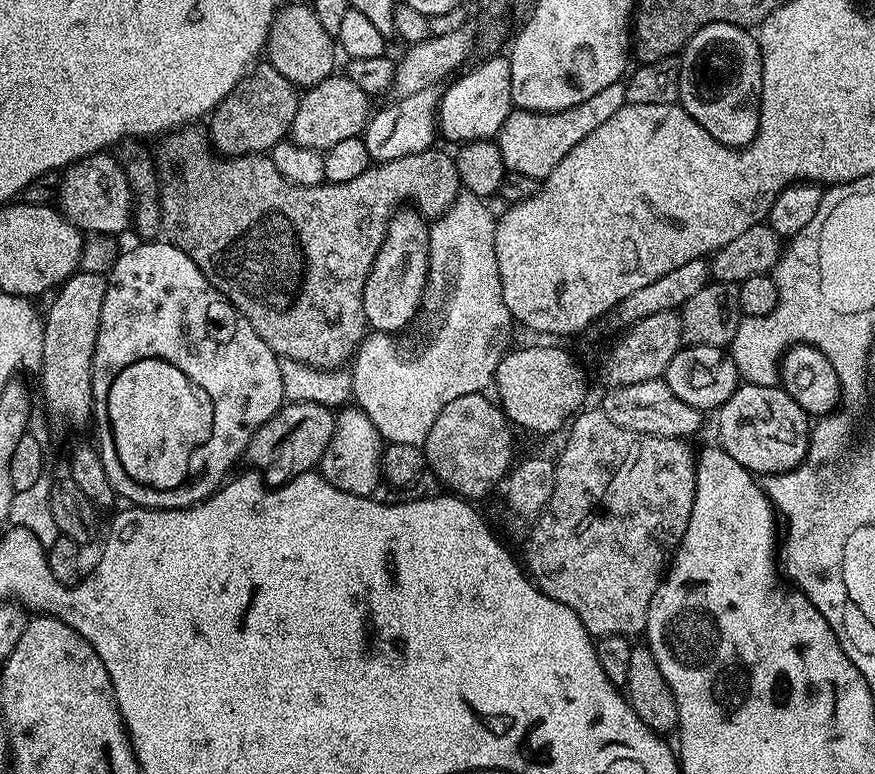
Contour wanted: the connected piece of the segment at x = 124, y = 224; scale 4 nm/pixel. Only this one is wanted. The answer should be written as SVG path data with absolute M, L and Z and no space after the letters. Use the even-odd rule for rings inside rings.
M107 151L82 158L63 169L60 176L58 211L84 234L116 238L119 232L129 231L132 224L134 197L128 179L115 155Z

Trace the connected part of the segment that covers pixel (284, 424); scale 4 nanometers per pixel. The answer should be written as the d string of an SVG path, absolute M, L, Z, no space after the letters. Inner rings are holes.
M285 403L279 412L269 418L255 432L248 443L246 460L268 483L268 486L287 484L304 472L313 471L319 465L334 427L334 412L322 404ZM264 475L264 476L263 476Z

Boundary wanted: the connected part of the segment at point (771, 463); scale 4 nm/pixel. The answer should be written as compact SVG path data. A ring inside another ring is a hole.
M755 382L741 383L730 394L729 400L719 407L718 415L719 447L746 471L753 474L788 472L804 460L810 439L810 417L794 398L784 393L783 388Z

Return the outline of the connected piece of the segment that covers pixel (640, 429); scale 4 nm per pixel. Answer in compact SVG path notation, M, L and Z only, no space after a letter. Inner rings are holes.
M661 378L658 380L647 380L646 382L634 382L630 386L615 386L607 389L604 401L598 404L599 411L614 422L614 426L622 426L631 432L638 434L650 434L662 438L689 438L704 424L705 413L694 406L687 405L678 398L667 382Z

